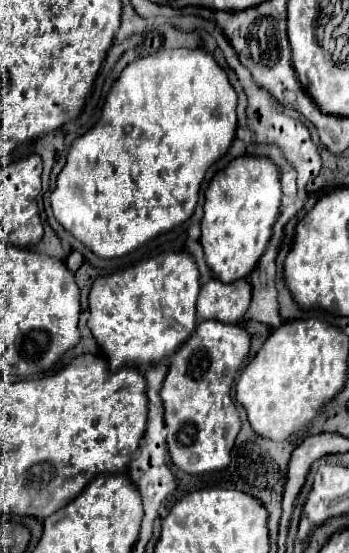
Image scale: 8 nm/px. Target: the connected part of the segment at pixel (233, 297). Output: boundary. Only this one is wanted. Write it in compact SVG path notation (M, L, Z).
M209 280L201 286L197 298L197 316L201 320L219 320L235 324L239 322L251 302L251 284L247 280L237 280L233 284L223 284L219 280Z

